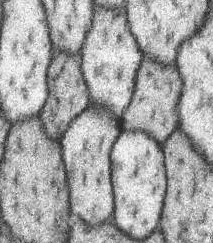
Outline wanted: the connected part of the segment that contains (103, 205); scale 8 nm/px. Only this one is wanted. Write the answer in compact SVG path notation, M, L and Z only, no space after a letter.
M92 103L71 123L61 139L67 180L71 191L71 209L74 220L82 218L90 225L100 226L115 213L112 152L124 129L122 119L113 116L105 107Z

